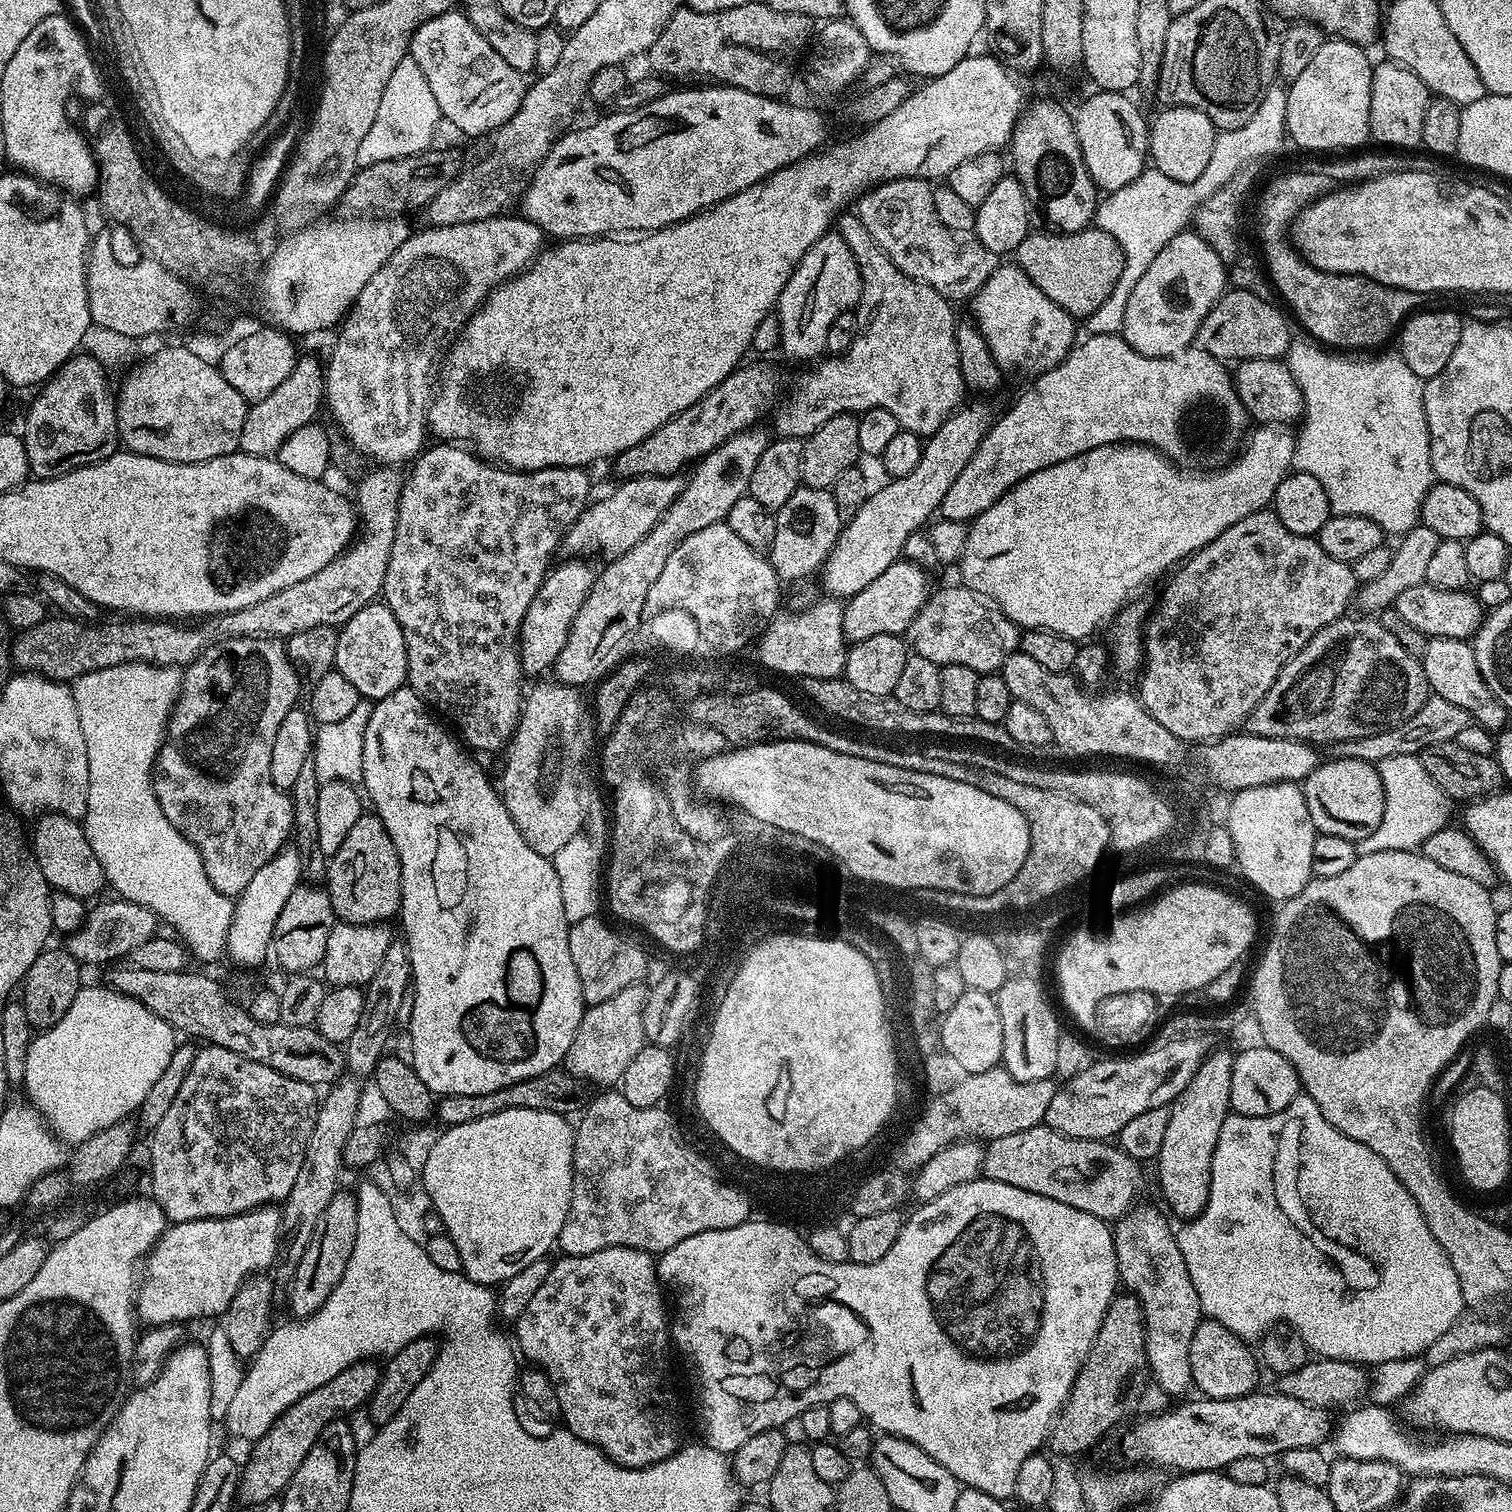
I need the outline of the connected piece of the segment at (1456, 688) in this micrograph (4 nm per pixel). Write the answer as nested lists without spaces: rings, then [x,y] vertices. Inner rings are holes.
[[[1433,636],[1425,643],[1422,663],[1429,689],[1435,695],[1446,698],[1446,702],[1462,706],[1462,710],[1466,710],[1475,723],[1489,730],[1503,729],[1509,723],[1509,709],[1501,700],[1494,698],[1490,686],[1486,686],[1478,670],[1478,662],[1474,662],[1474,650],[1468,640]]]

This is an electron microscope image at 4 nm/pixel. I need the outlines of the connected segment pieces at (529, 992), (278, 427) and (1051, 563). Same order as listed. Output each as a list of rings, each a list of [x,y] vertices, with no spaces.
[[[407,686],[394,690],[394,694],[386,694],[386,698],[375,701],[370,722],[366,722],[366,738],[362,746],[364,771],[362,788],[365,788],[363,791],[366,796],[368,791],[368,796],[376,807],[373,808],[375,815],[379,816],[382,826],[386,826],[394,842],[394,850],[398,850],[402,866],[398,921],[400,920],[401,926],[404,927],[402,939],[408,945],[412,963],[410,985],[416,991],[410,1023],[412,1030],[410,1063],[418,1078],[422,1078],[422,1082],[428,1087],[429,1093],[443,1098],[450,1094],[490,1094],[490,1090],[502,1090],[514,1082],[534,1078],[557,1067],[570,1050],[574,1034],[578,1034],[578,1026],[584,1017],[586,1005],[582,998],[582,982],[578,978],[578,970],[574,970],[574,958],[570,958],[568,937],[570,921],[562,910],[562,886],[558,886],[558,874],[551,859],[538,854],[538,850],[533,850],[526,843],[526,838],[518,834],[518,826],[514,826],[514,818],[510,818],[497,785],[493,781],[491,784],[487,774],[476,765],[477,757],[470,754],[469,749],[455,735],[452,737],[439,722],[441,723],[430,711],[429,705],[424,703],[424,699]]]
[[[301,355],[297,359],[294,370],[266,398],[255,401],[246,414],[246,422],[242,422],[239,451],[255,456],[275,457],[276,451],[302,426],[313,423],[322,412],[324,398],[324,378],[326,368],[312,356]]]
[[[1266,424],[1257,427],[1247,437],[1246,443],[1241,447],[1238,455],[1223,468],[1215,470],[1185,470],[1172,463],[1168,457],[1160,453],[1157,448],[1148,444],[1107,444],[1098,446],[1094,450],[1086,450],[1074,458],[1066,458],[1066,462],[1058,462],[1054,466],[1046,466],[1046,470],[1038,470],[1030,474],[1022,482],[1018,482],[994,506],[990,506],[976,519],[971,521],[966,538],[966,546],[958,561],[963,587],[974,590],[985,600],[992,601],[997,608],[1002,609],[1010,619],[1021,629],[1045,628],[1054,634],[1062,634],[1066,638],[1077,642],[1087,641],[1100,627],[1111,625],[1125,604],[1133,599],[1135,592],[1140,592],[1151,580],[1156,580],[1164,571],[1175,569],[1177,565],[1188,559],[1199,548],[1205,548],[1218,534],[1222,534],[1234,522],[1242,522],[1255,512],[1263,512],[1276,499],[1276,491],[1281,482],[1288,476],[1292,468],[1292,455],[1296,445],[1295,435],[1284,426]]]

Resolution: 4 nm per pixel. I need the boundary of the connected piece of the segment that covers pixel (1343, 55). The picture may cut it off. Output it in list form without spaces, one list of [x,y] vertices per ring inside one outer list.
[[[1328,38],[1322,46],[1318,46],[1318,54],[1314,54],[1314,59],[1306,65],[1306,70],[1302,70],[1302,74],[1298,74],[1298,78],[1294,78],[1287,85],[1288,97],[1286,98],[1286,136],[1289,141],[1292,140],[1300,148],[1309,148],[1312,154],[1322,154],[1318,152],[1332,152],[1328,154],[1336,154],[1339,148],[1350,148],[1346,150],[1363,149],[1364,143],[1369,143],[1372,131],[1370,130],[1370,82],[1372,81],[1373,61],[1368,61],[1368,56],[1363,47],[1358,44],[1352,44],[1348,40],[1339,38]]]

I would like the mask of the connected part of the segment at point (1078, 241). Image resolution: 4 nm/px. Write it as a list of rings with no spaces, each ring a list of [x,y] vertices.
[[[1095,226],[1077,232],[1043,231],[1032,230],[1026,238],[1022,238],[1014,253],[1016,267],[1021,268],[1026,278],[1030,278],[1030,282],[1034,282],[1034,286],[1038,286],[1038,290],[1042,290],[1046,298],[1050,298],[1050,302],[1058,302],[1058,306],[1062,306],[1062,310],[1066,310],[1073,318],[1087,318],[1094,314],[1094,310],[1098,310],[1098,306],[1102,306],[1102,302],[1106,302],[1106,298],[1110,298],[1110,290],[1118,286],[1118,274],[1122,274],[1124,261],[1118,242],[1114,242],[1114,238],[1106,234],[1106,230]]]

